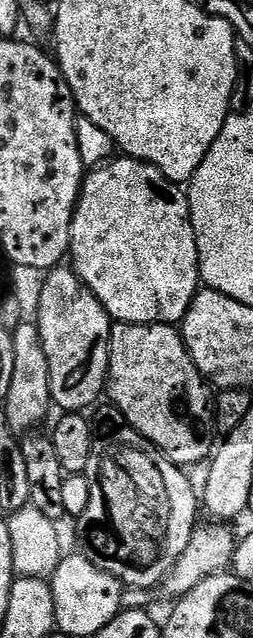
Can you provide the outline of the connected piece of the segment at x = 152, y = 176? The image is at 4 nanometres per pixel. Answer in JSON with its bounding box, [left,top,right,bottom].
[69,158,201,325]

